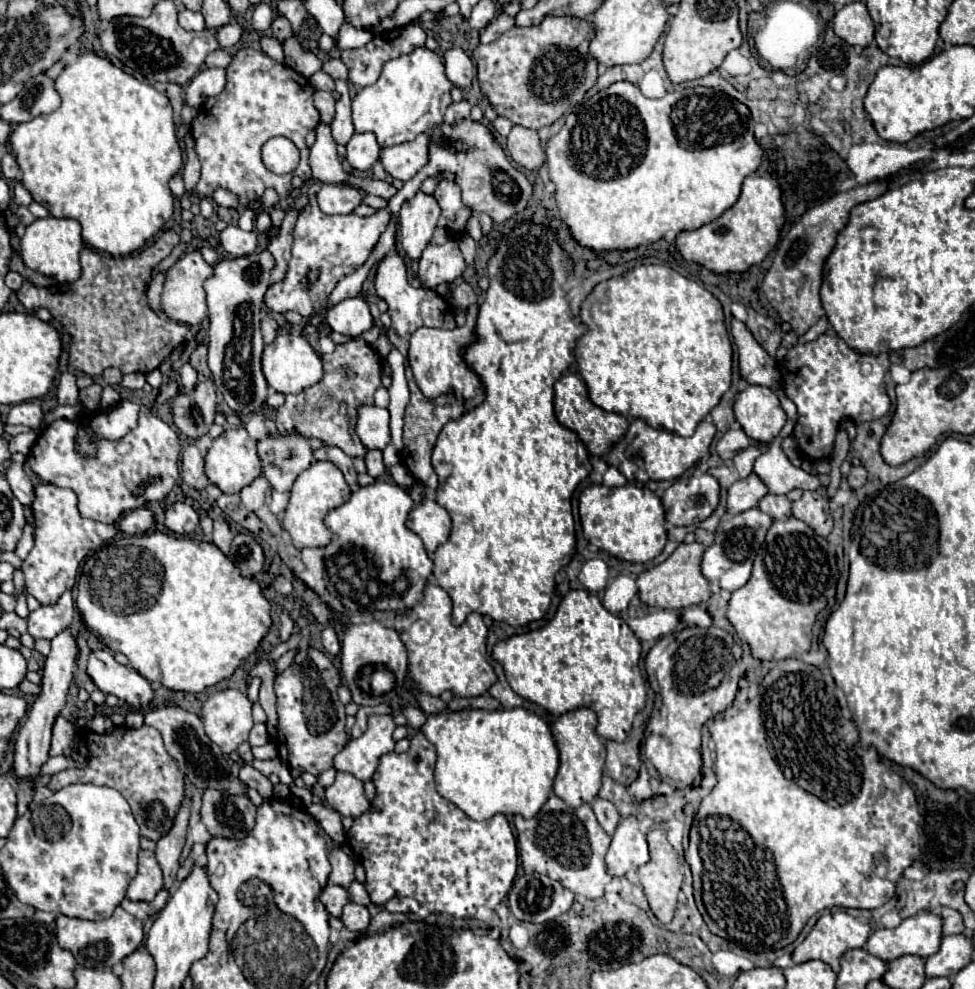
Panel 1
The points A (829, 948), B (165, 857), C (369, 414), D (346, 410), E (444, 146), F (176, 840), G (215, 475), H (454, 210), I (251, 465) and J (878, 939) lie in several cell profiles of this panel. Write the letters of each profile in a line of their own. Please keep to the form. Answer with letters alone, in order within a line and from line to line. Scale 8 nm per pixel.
A
B F
C
D
E
G I
H
J

